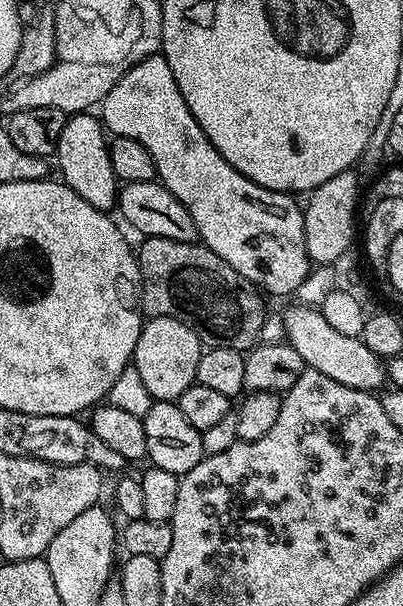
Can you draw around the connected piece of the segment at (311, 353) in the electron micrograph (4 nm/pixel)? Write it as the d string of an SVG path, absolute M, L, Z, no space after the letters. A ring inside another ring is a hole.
M292 305L284 315L284 331L287 343L302 353L305 368L326 373L326 377L334 377L334 381L342 381L342 385L350 385L350 389L376 393L385 386L386 367L380 356L366 349L357 336L338 333L338 329L327 323L319 309Z

